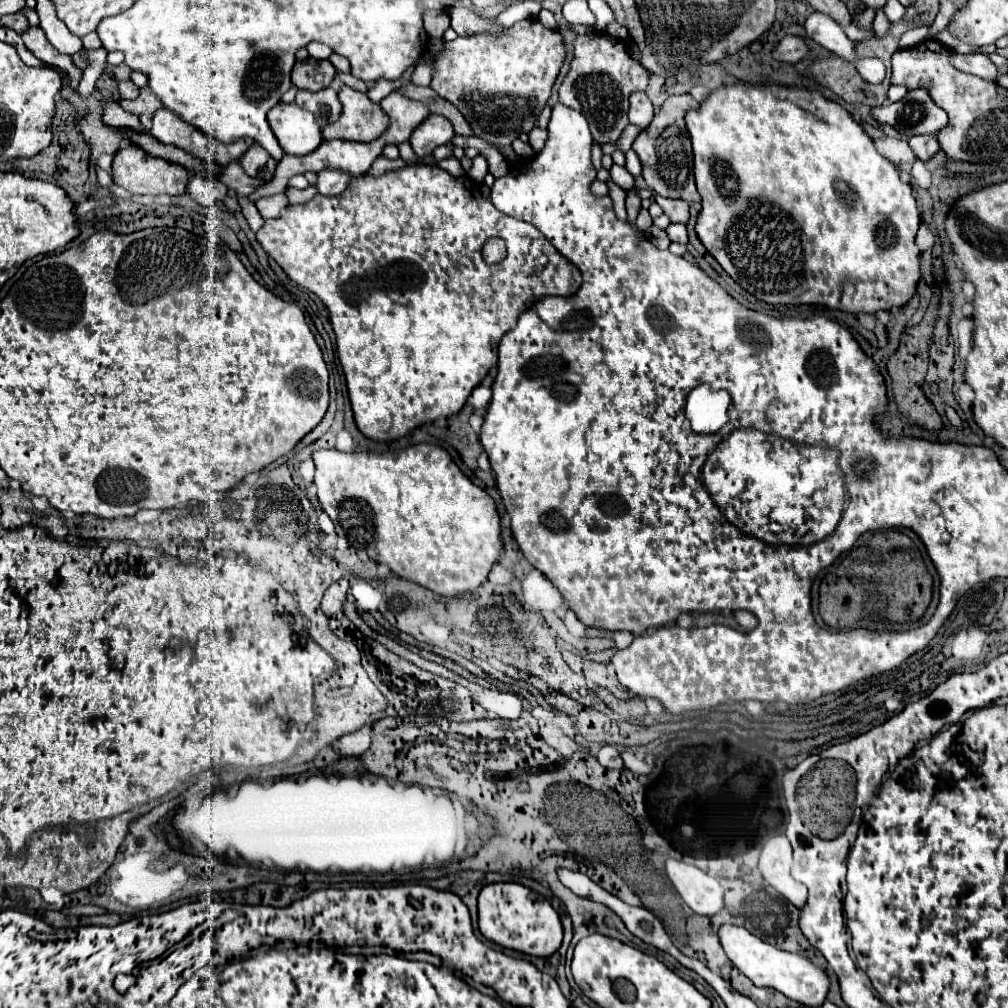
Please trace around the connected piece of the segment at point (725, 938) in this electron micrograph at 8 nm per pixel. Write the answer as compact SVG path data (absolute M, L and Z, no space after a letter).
M724 924L720 928L718 936L720 936L720 944L722 944L726 956L732 960L732 964L744 976L748 976L756 986L774 988L774 990L782 992L786 998L796 1000L804 1006L822 1006L822 1002L826 1000L826 994L830 990L830 978L824 970L820 970L808 958L804 958L800 954L784 952L784 950L760 940L758 936L750 934L746 928L732 926L732 924Z

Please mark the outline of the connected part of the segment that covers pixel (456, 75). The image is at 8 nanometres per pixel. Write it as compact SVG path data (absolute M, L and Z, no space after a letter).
M528 18L508 28L508 34L504 34L500 40L476 34L472 38L456 38L454 42L444 42L442 52L434 60L434 76L430 86L442 98L460 108L464 118L468 118L472 124L476 136L488 142L496 142L498 146L510 146L520 132L530 132L536 126L536 118L550 98L550 90L560 72L564 56L566 54L560 32L552 32L538 20Z

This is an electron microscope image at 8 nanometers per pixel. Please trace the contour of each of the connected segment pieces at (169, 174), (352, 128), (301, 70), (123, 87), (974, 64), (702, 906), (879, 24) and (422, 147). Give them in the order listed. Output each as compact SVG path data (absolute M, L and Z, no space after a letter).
M130 144L126 148L120 148L114 154L114 162L112 162L112 180L114 184L126 188L130 194L150 194L150 196L158 196L158 194L168 194L168 196L180 196L186 190L188 184L188 172L184 166L180 164L172 164L164 158L156 158L150 156L148 152L144 152L140 146Z
M342 86L338 98L344 106L338 122L332 122L324 128L324 140L342 138L356 142L372 142L380 138L388 128L388 114L374 104L366 94Z
M306 58L302 62L294 64L292 70L292 84L296 88L306 88L306 90L322 90L326 88L336 74L336 68L328 60L314 60Z
M132 80L118 82L118 92L120 92L120 98L128 98L128 100L132 100L132 98L138 96L138 88L134 86Z
M952 54L952 62L958 70L980 76L988 82L994 82L1002 76L1002 72L996 68L996 64L986 54Z
M668 860L666 874L682 900L702 916L714 916L724 910L724 888L716 878L696 866Z
M879 8L875 12L875 18L874 18L874 32L876 32L876 36L878 38L884 38L886 34L888 34L888 28L890 28L890 22L886 20L886 15L884 13L884 9Z
M432 114L432 118L426 118L412 134L410 144L416 152L416 156L424 158L430 156L434 152L434 148L452 142L452 138L456 136L452 122L448 122L448 118Z

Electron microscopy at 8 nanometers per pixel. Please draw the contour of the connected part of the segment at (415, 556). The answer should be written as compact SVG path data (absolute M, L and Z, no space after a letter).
M416 444L416 446L402 448L402 450L382 452L382 454L378 454L378 452L340 452L336 448L330 448L330 450L316 450L312 454L312 460L316 464L314 484L318 488L320 506L330 516L330 520L334 522L336 534L346 538L352 548L366 552L372 560L388 564L394 574L398 574L402 578L408 578L408 580L412 580L412 582L416 582L416 584L420 584L420 586L424 586L424 588L428 588L428 590L432 590L436 594L440 594L440 596L456 596L456 594L462 594L462 592L476 590L486 580L486 576L488 576L492 564L498 560L500 548L502 548L502 542L500 542L500 518L498 518L498 512L496 512L496 504L482 488L472 484L462 474L462 470L454 464L454 460L448 456L448 452L442 446Z

